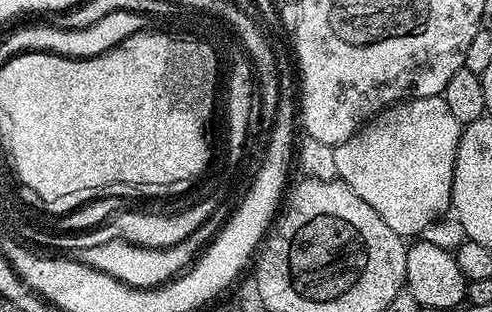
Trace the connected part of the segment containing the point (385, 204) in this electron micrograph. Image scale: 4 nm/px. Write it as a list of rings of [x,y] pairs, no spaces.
[[[442,95],[404,99],[376,113],[363,128],[345,139],[345,143],[334,146],[335,172],[338,180],[357,191],[357,195],[361,195],[361,199],[365,199],[365,203],[369,203],[369,207],[373,207],[373,211],[377,211],[377,215],[381,215],[381,219],[385,219],[395,233],[404,239],[411,239],[426,234],[423,232],[443,212],[451,209],[457,147],[463,131],[464,126],[454,117],[453,111],[449,111],[449,103],[445,103]]]

